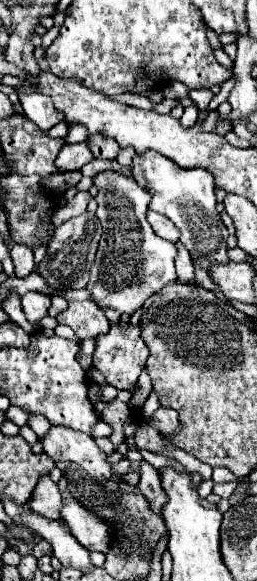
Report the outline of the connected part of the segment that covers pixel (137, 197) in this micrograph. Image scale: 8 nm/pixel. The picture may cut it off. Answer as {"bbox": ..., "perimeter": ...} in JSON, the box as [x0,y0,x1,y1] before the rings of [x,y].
{"bbox":[87,172,177,316],"perimeter":[[[101,172],[93,180],[95,186],[103,190],[95,196],[99,204],[97,218],[103,224],[103,238],[99,240],[97,258],[91,266],[87,292],[101,308],[111,308],[121,316],[131,316],[143,306],[149,296],[177,280],[177,248],[173,242],[155,236],[151,230],[145,218],[151,196],[133,178],[125,178],[115,172]]]}

